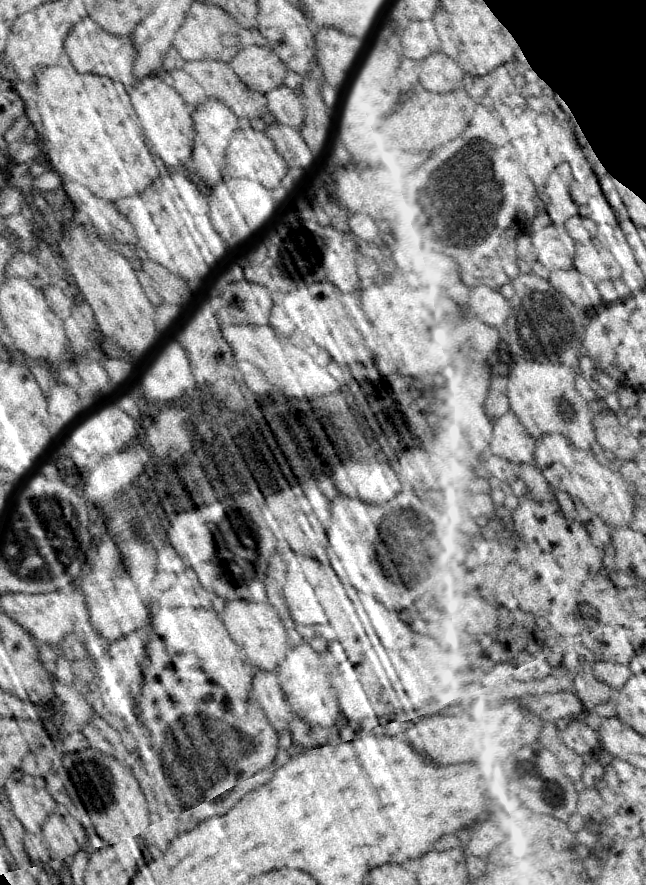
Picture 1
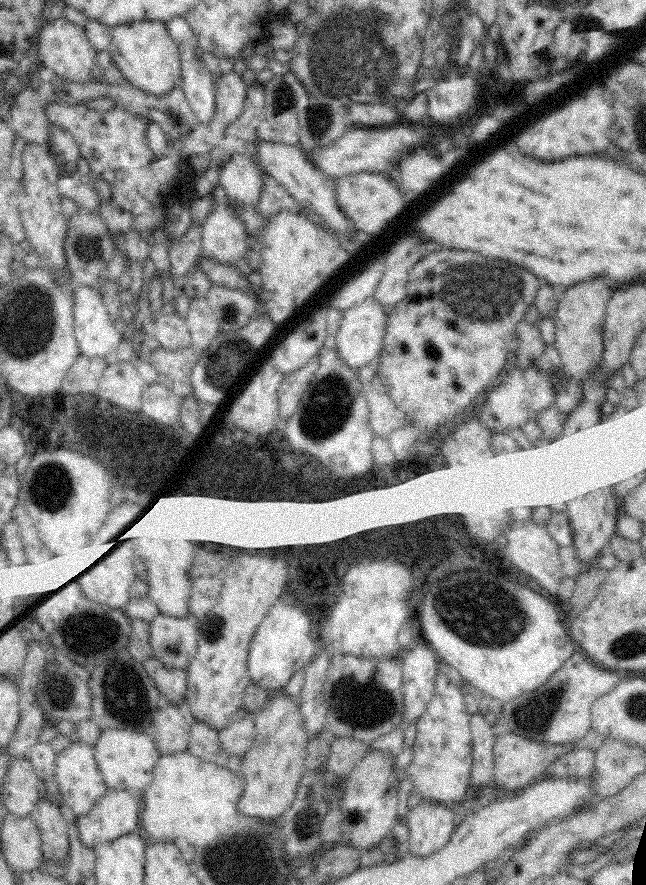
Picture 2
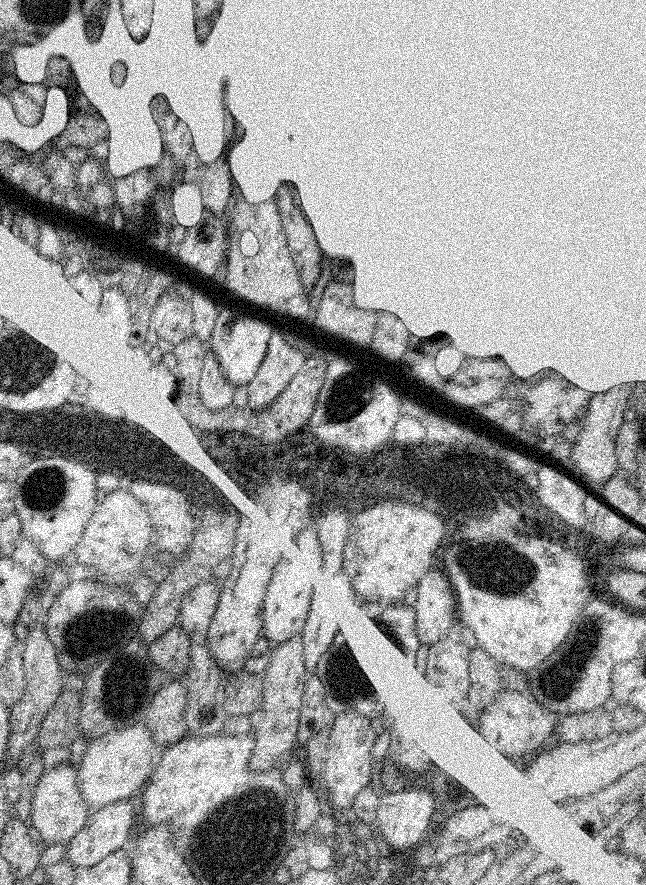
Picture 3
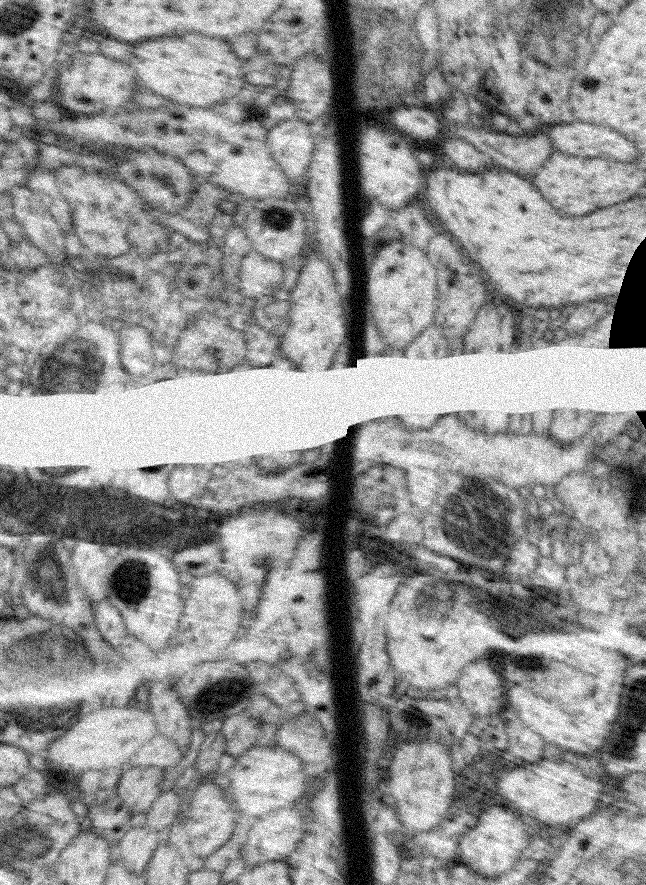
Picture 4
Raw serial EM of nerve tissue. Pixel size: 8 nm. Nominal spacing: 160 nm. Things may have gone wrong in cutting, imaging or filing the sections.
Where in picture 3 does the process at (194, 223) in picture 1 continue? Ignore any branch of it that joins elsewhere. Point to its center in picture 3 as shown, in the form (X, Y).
(239, 828)

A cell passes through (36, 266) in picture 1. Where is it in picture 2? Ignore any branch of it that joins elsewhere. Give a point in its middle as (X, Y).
(336, 863)

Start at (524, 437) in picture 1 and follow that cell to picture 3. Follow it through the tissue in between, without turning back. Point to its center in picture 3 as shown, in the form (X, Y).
(115, 319)

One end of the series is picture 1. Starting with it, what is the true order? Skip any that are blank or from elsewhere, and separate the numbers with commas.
1, 2, 3, 4

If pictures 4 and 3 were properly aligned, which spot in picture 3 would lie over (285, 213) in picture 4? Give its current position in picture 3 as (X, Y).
(213, 220)

